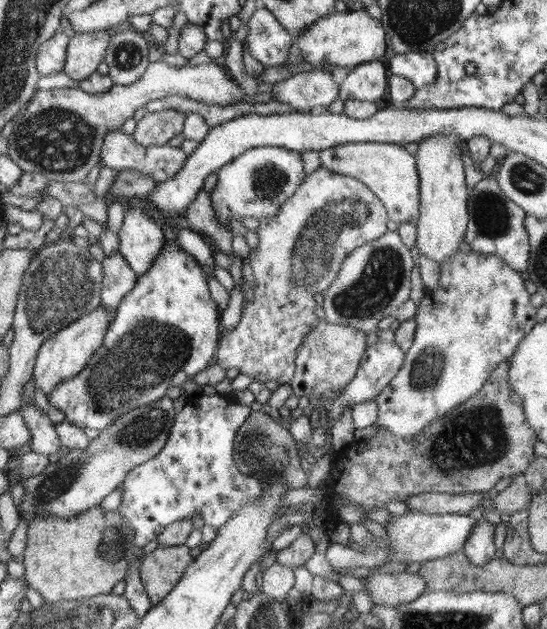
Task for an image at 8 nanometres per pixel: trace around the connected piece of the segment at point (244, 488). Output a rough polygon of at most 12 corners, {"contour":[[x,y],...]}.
{"contour":[[190,395],[117,508],[144,547],[176,520],[222,528],[263,486],[234,462],[253,412]]}

